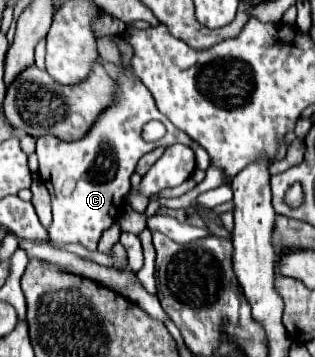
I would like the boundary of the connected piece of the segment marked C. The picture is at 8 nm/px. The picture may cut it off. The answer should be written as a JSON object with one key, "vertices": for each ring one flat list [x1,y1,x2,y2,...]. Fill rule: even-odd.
{"vertices":[[112,36,112,40,116,42,122,56,120,74,114,80,116,100,106,110,100,112,92,128,80,140,64,142,52,134,38,138,36,146,36,156,40,162,38,174,50,192,52,214,54,214,54,222,48,228,48,236,58,246,82,244,88,250,96,250,102,232,108,230,112,222,118,218,122,200,130,190,130,176,134,174,138,160,150,150,180,142,194,150,196,166,200,170,206,170,210,166,208,152,186,132,176,128,164,114,160,114,150,90,132,74,130,68,132,46,124,40,124,36],[150,120,160,120,166,126,166,136,152,144,144,144,140,134,142,126]]}

